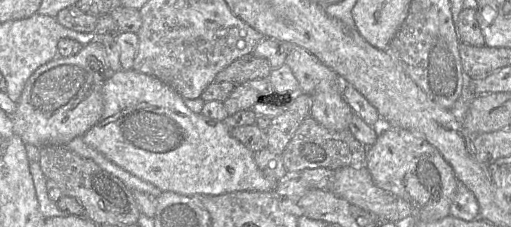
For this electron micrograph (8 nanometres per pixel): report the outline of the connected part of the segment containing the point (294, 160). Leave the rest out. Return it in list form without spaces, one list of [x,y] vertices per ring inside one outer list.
[[[311,116],[305,118],[282,153],[285,169],[289,174],[298,174],[305,169],[328,168],[336,170],[345,166],[364,166],[367,147],[351,132],[331,130],[320,125]]]

